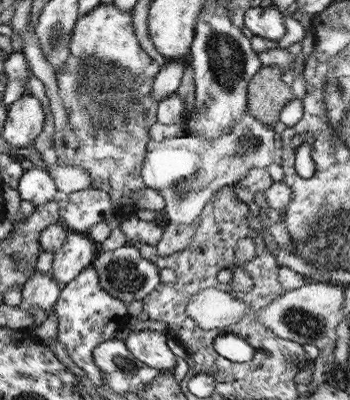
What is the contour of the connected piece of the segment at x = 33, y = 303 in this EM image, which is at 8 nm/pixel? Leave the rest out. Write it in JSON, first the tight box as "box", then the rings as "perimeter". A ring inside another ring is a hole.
{"box":[20,273,61,313],"perimeter":[[[35,273],[22,286],[20,306],[26,310],[40,308],[49,313],[60,298],[61,289],[52,275]]]}

